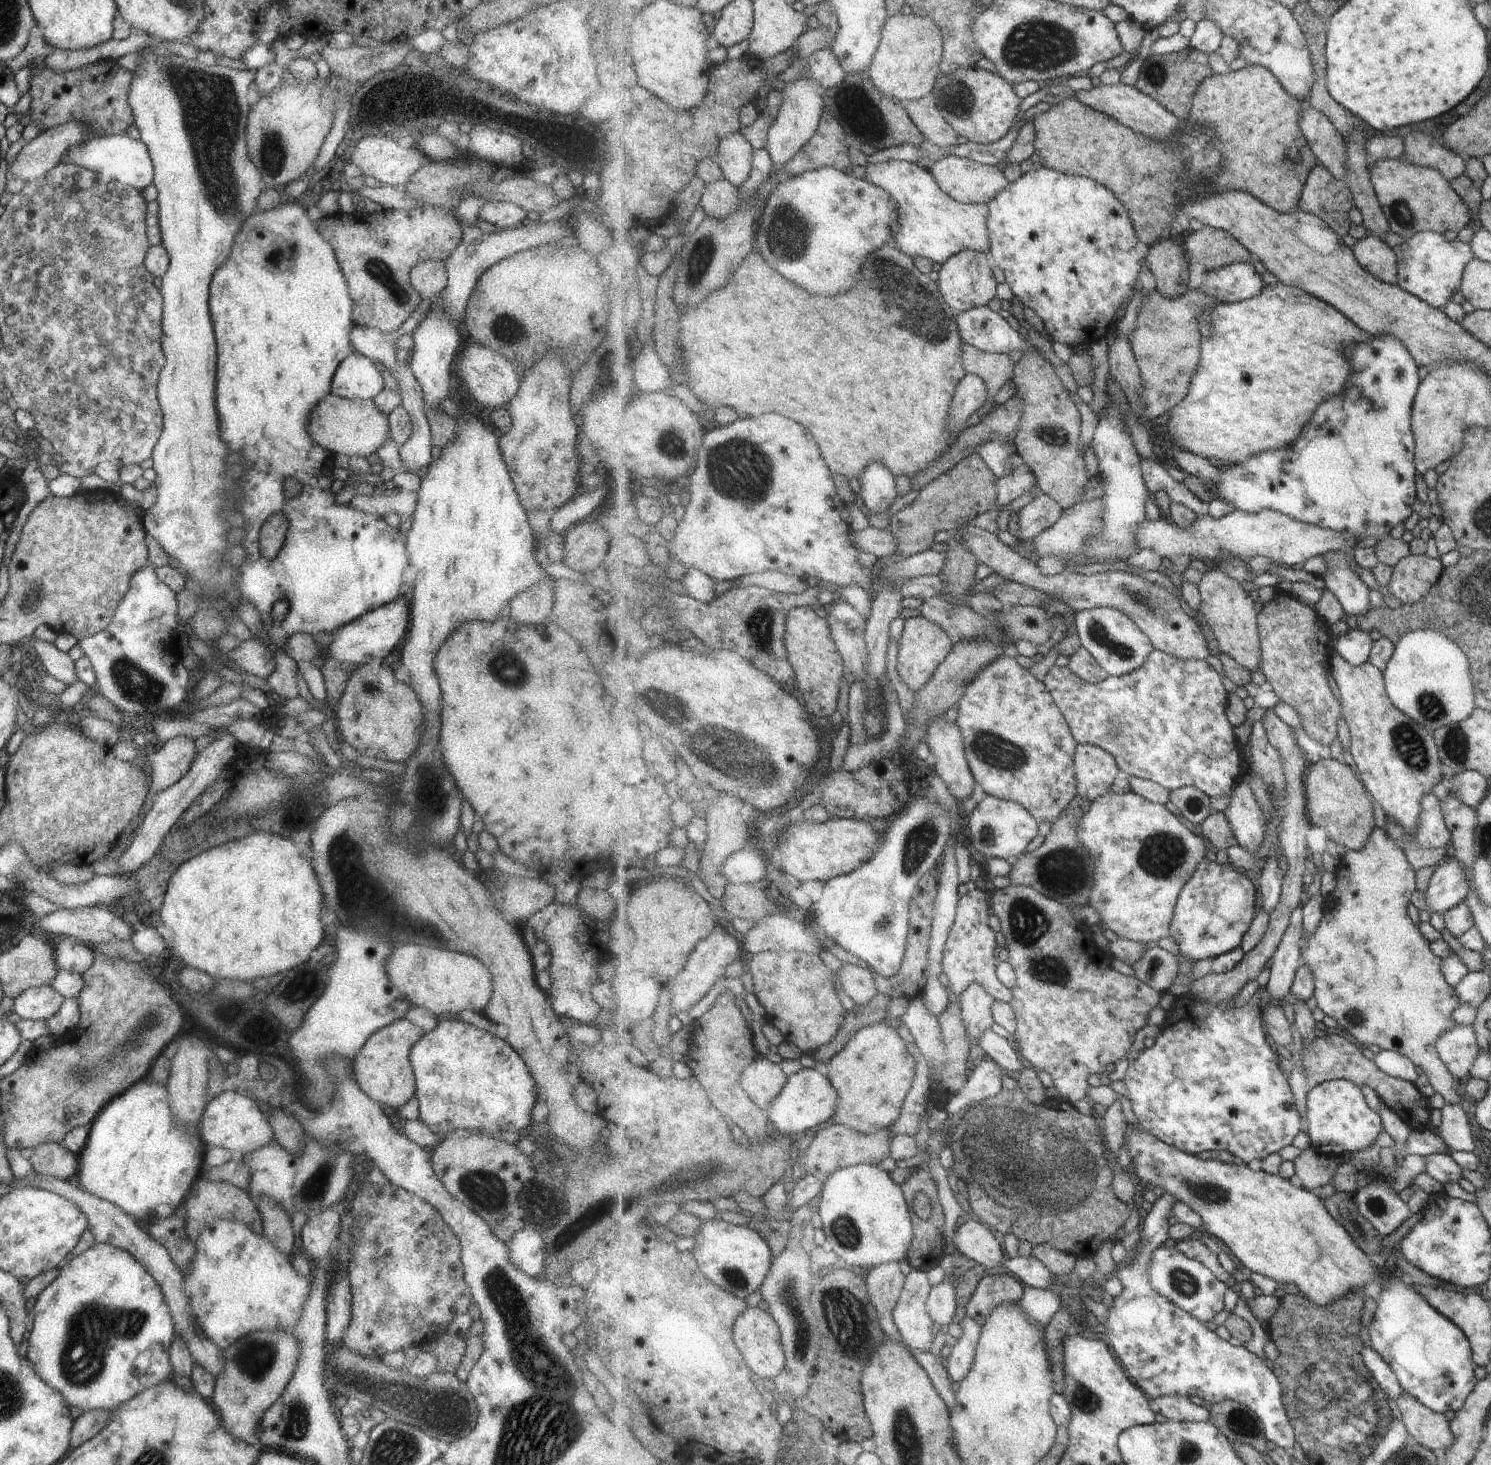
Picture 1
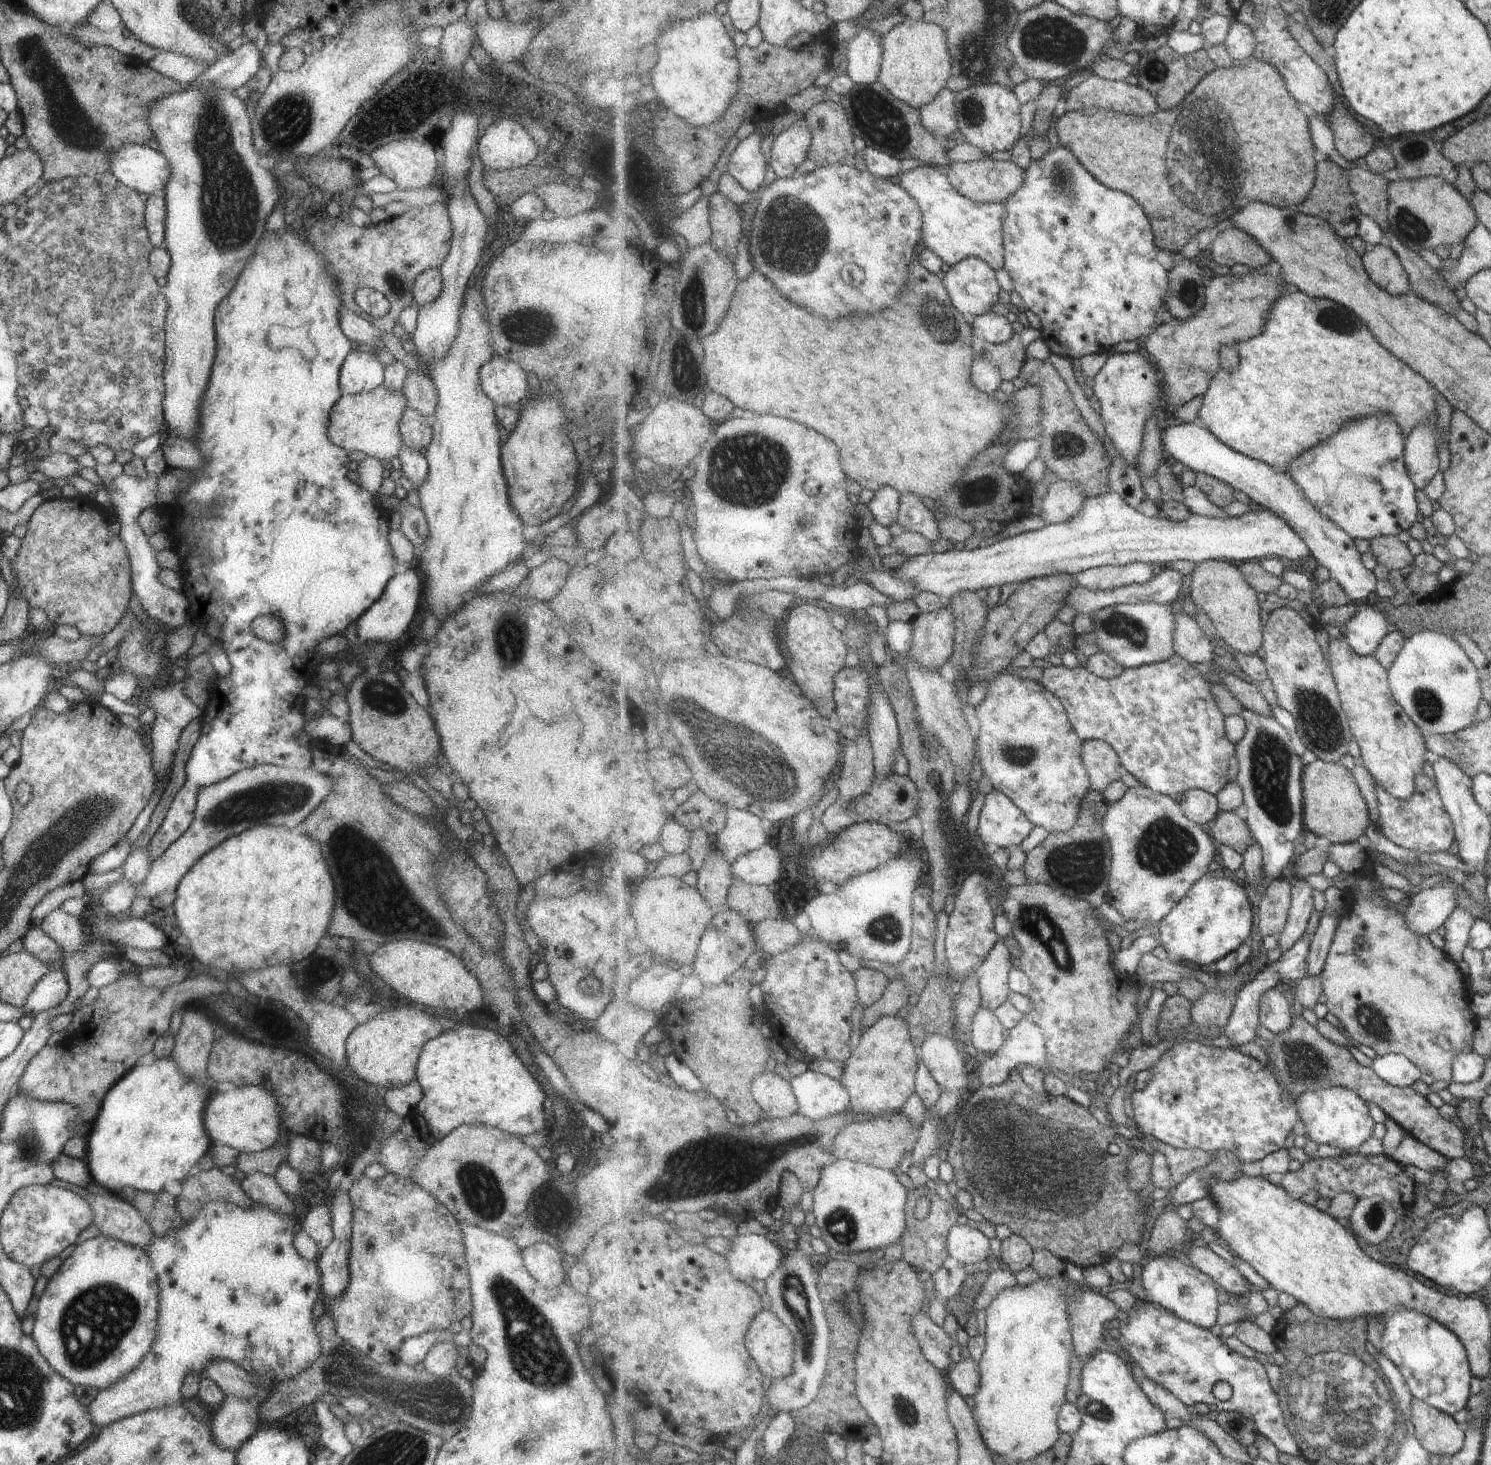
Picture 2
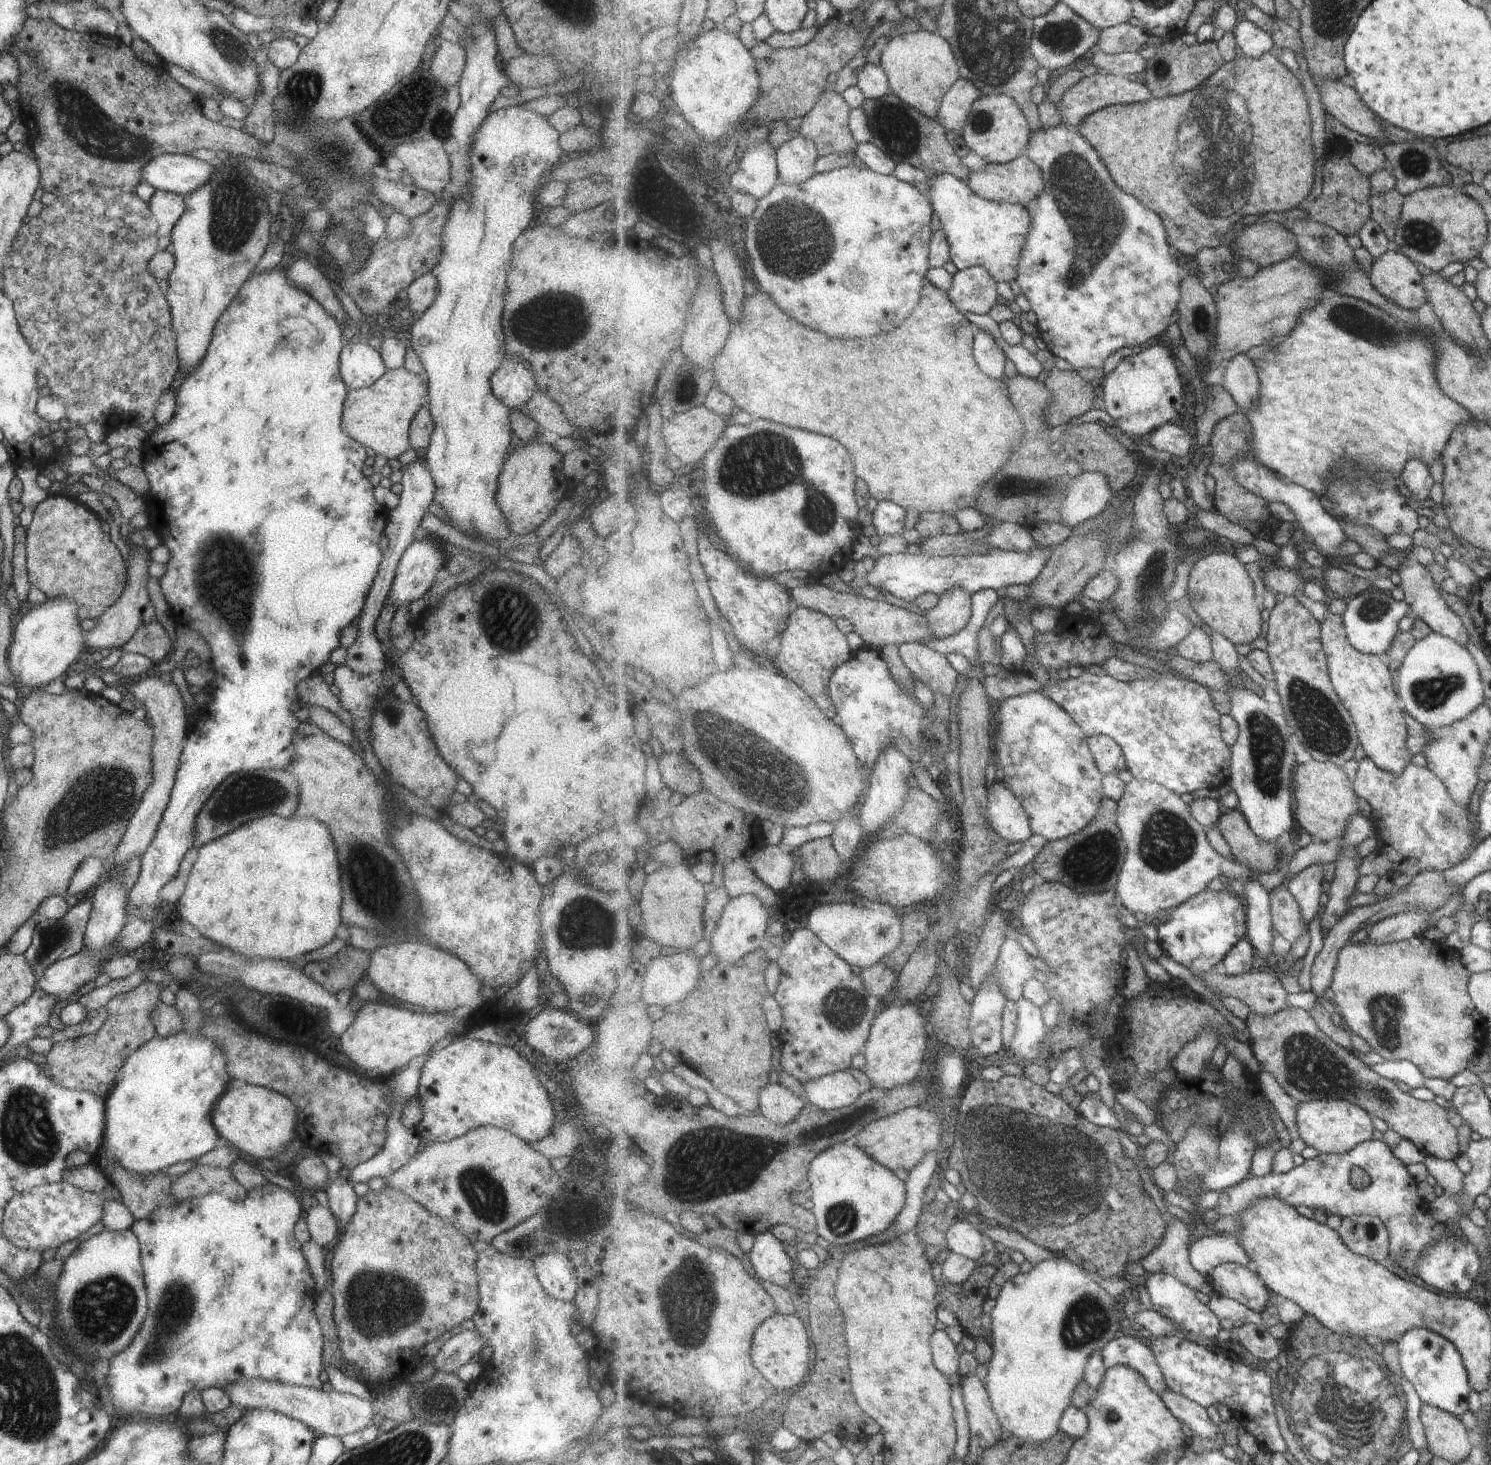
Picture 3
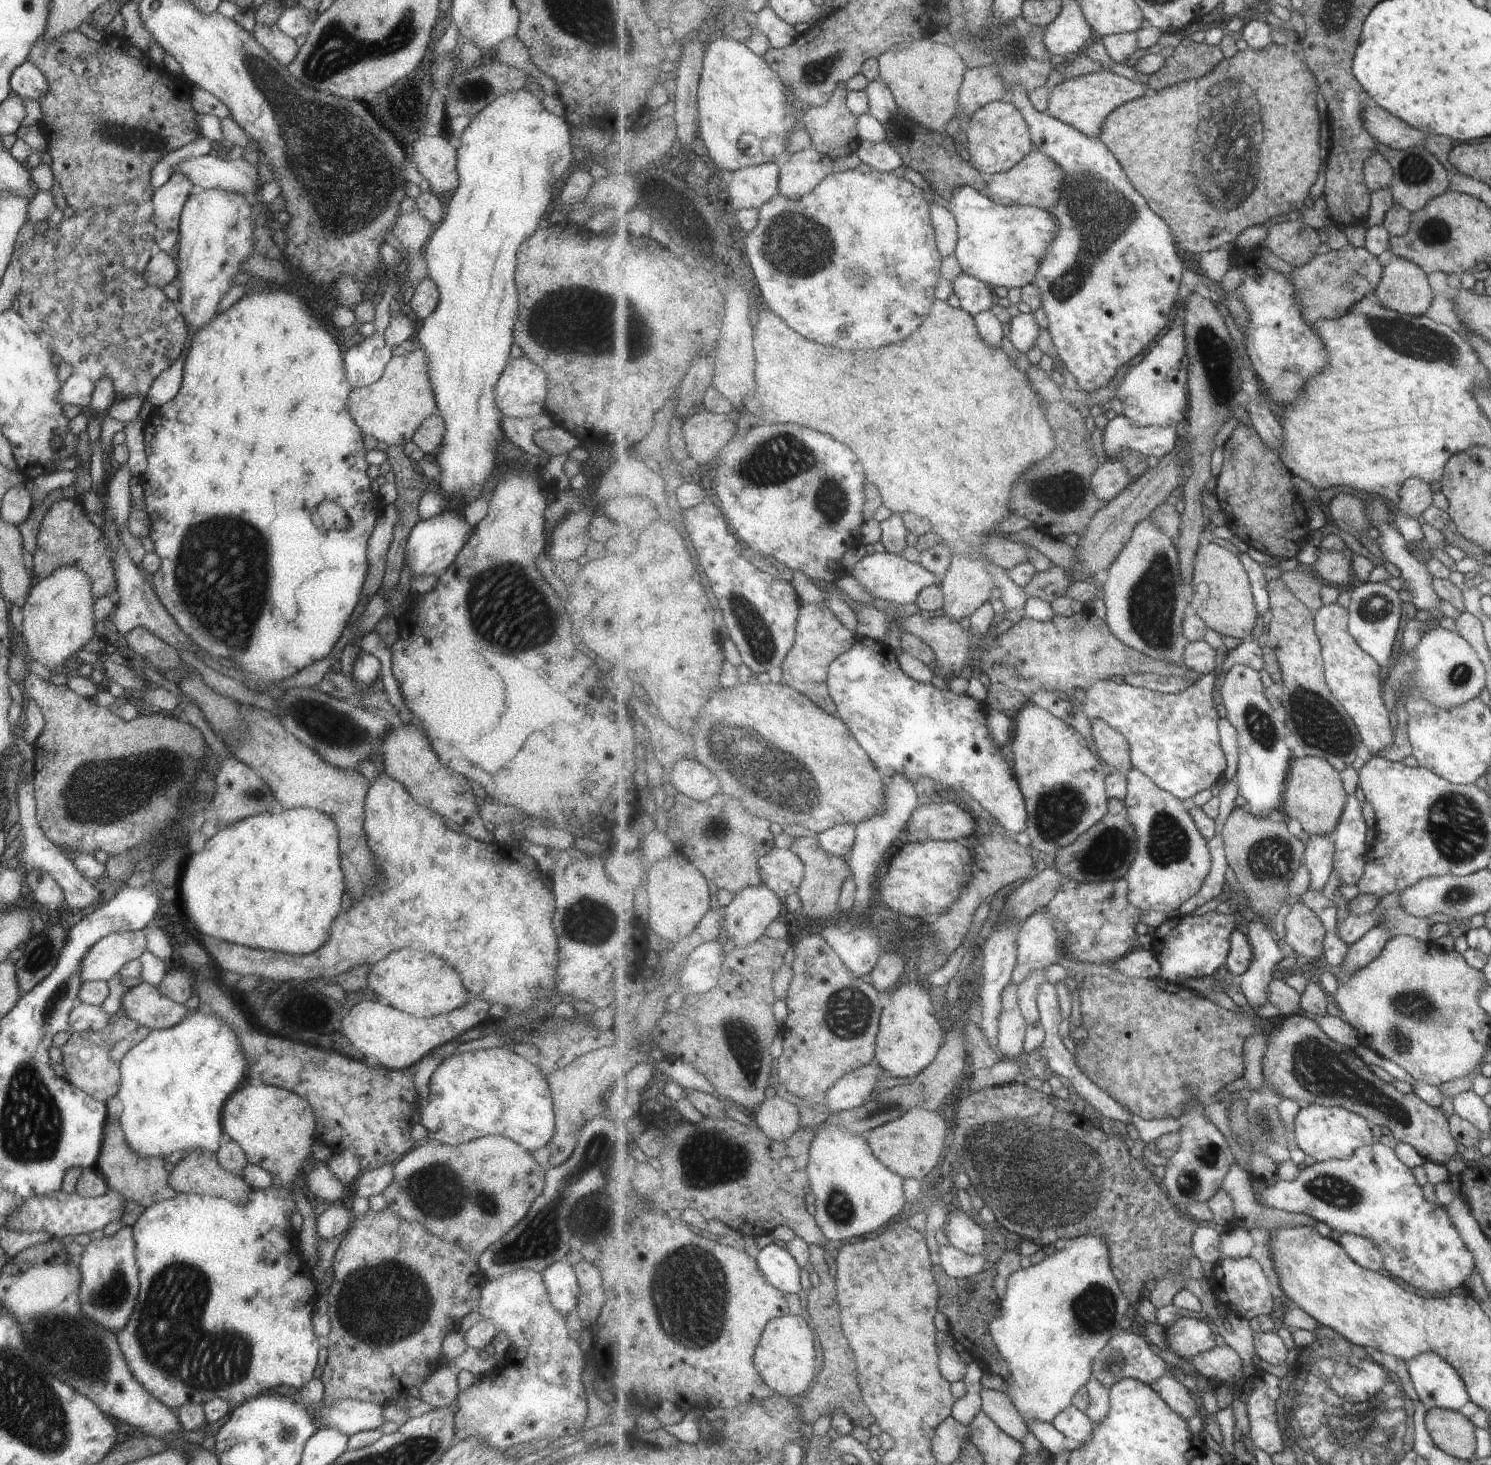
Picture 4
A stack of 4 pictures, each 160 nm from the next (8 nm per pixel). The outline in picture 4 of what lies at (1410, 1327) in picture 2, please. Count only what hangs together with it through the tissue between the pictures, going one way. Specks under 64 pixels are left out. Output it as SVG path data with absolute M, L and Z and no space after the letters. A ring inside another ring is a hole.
M1421 1353L1413 1361L1407 1361L1406 1371L1408 1372L1413 1388L1418 1396L1418 1401L1426 1409L1439 1407L1442 1409L1459 1410L1465 1402L1465 1383L1459 1378L1457 1371L1450 1363L1445 1362L1435 1353Z

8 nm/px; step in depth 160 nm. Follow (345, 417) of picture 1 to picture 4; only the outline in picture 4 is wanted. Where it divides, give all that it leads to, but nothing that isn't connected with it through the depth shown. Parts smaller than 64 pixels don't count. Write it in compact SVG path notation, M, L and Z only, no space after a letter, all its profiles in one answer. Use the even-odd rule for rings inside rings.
M421 346L405 354L392 355L382 375L371 384L353 387L348 394L348 411L362 434L387 445L403 446L424 418L436 412L428 379L428 362Z

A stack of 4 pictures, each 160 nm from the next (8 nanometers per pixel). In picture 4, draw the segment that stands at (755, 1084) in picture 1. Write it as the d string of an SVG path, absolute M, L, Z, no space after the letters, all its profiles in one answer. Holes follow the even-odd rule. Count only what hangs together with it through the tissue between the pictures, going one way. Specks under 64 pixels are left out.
M779 1096L771 1097L762 1102L756 1116L757 1126L765 1131L770 1139L783 1142L791 1138L802 1127L801 1118L799 1117L799 1108L795 1104L784 1100Z

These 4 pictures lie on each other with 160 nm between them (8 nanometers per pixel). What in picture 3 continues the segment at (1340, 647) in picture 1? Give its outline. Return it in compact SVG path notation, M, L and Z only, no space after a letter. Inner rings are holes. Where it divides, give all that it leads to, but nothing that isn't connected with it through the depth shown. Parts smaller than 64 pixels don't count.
M1371 590L1348 601L1347 609L1343 614L1346 626L1346 636L1350 644L1363 653L1385 657L1391 649L1395 636L1400 632L1399 622L1405 617L1413 617L1411 606L1407 602L1398 602L1391 593L1381 590Z

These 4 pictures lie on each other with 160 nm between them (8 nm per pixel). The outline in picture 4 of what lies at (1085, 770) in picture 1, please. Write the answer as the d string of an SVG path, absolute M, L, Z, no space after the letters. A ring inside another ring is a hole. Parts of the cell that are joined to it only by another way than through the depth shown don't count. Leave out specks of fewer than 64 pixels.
M1092 720L1092 740L1095 742L1100 758L1112 770L1128 773L1134 768L1132 756L1129 754L1129 742L1126 736L1115 730L1104 720Z

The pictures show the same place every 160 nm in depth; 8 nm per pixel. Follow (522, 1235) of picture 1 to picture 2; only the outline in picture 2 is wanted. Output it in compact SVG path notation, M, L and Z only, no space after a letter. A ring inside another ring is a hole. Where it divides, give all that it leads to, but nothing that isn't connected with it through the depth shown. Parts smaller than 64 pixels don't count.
M545 1243L527 1245L521 1251L522 1263L528 1273L548 1287L556 1287L566 1281L561 1261L564 1257L559 1250Z

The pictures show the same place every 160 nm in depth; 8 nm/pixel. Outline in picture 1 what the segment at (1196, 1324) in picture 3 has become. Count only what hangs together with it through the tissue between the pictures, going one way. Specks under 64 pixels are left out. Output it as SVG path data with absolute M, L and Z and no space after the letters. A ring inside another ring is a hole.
M1162 1246L1152 1252L1149 1265L1150 1283L1171 1302L1194 1315L1202 1323L1213 1322L1213 1318L1225 1310L1227 1289L1230 1284L1219 1280L1206 1264L1189 1258L1177 1246Z

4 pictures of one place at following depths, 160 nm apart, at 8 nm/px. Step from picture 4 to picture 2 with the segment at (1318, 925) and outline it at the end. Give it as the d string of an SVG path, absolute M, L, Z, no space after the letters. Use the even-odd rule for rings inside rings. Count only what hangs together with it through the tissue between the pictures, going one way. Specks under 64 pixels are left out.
M1283 876L1273 878L1267 881L1266 888L1262 899L1257 905L1255 937L1262 938L1263 936L1279 937L1283 929L1287 926L1290 910L1292 907L1292 888L1291 882Z

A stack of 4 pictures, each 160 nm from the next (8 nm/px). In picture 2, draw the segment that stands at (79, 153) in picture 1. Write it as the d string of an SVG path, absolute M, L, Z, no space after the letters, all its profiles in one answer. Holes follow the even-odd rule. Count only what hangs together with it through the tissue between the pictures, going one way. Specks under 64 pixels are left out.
M123 144L111 150L107 173L130 190L147 195L161 193L169 178L163 154L144 144Z

